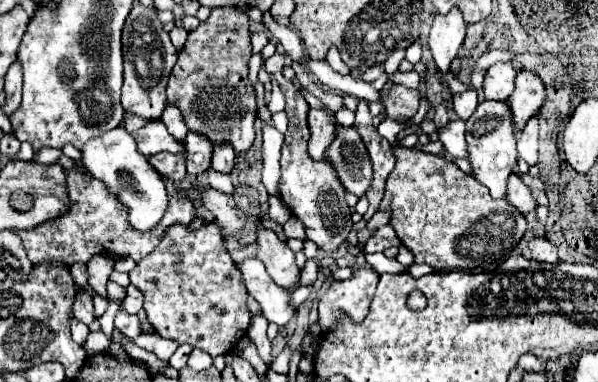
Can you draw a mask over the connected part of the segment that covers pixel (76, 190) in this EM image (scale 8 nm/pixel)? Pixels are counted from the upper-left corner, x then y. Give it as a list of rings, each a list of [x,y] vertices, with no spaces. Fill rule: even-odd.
[[[77,162],[77,168],[67,170],[67,188],[69,188],[67,214],[57,220],[39,224],[33,230],[17,230],[17,234],[21,236],[21,240],[25,244],[27,258],[33,264],[57,260],[57,262],[71,266],[79,260],[89,262],[95,254],[111,254],[111,256],[121,254],[121,256],[129,256],[135,262],[139,262],[143,256],[147,256],[159,244],[161,234],[165,232],[167,226],[189,224],[195,218],[191,200],[187,200],[185,194],[179,194],[177,186],[173,182],[165,180],[165,184],[167,184],[167,192],[169,192],[169,208],[167,208],[163,220],[153,230],[139,232],[129,226],[127,208],[121,206],[121,202],[115,196],[107,194],[105,184],[91,178],[91,174],[85,170],[85,166],[81,162]]]

